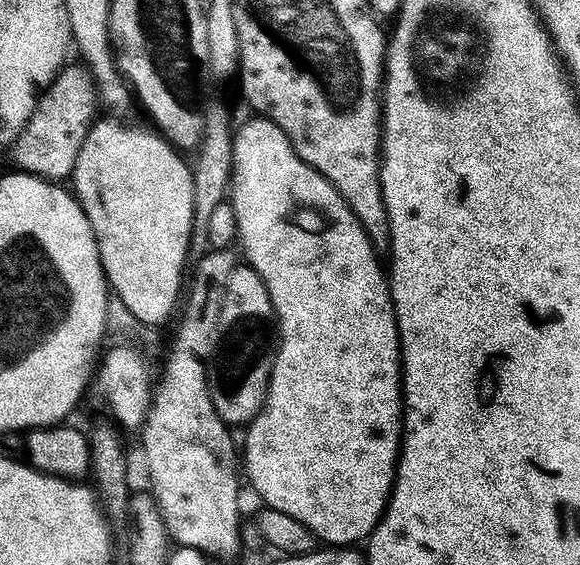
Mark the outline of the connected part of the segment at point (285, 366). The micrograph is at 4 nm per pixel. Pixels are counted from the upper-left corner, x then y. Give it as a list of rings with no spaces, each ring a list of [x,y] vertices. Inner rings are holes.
[[[253,117],[242,128],[233,132],[234,137],[234,166],[232,176],[232,202],[234,204],[234,212],[236,213],[236,225],[238,226],[237,242],[242,243],[242,251],[246,254],[245,262],[253,267],[254,272],[264,281],[264,285],[270,294],[270,300],[274,306],[276,316],[276,331],[280,336],[280,346],[278,347],[278,356],[274,358],[274,368],[270,374],[270,388],[266,394],[266,403],[262,407],[260,414],[254,418],[253,423],[249,424],[246,431],[246,446],[244,454],[246,454],[246,475],[250,478],[250,483],[254,486],[254,491],[263,499],[263,504],[272,509],[280,509],[280,513],[288,513],[288,517],[296,517],[296,521],[300,521],[300,525],[308,525],[308,529],[316,536],[323,544],[326,545],[358,545],[363,542],[372,532],[374,527],[382,520],[382,515],[386,512],[386,503],[390,500],[390,490],[394,488],[394,480],[396,478],[396,468],[398,465],[398,453],[402,442],[402,349],[398,341],[398,322],[394,316],[394,302],[390,299],[390,285],[388,282],[387,272],[378,264],[378,255],[375,244],[370,242],[370,238],[366,236],[366,230],[360,225],[360,221],[352,213],[352,209],[344,201],[344,197],[335,187],[333,187],[315,167],[309,167],[303,159],[296,153],[296,149],[290,144],[290,138],[283,133],[280,125],[273,123],[272,120],[265,117]]]

